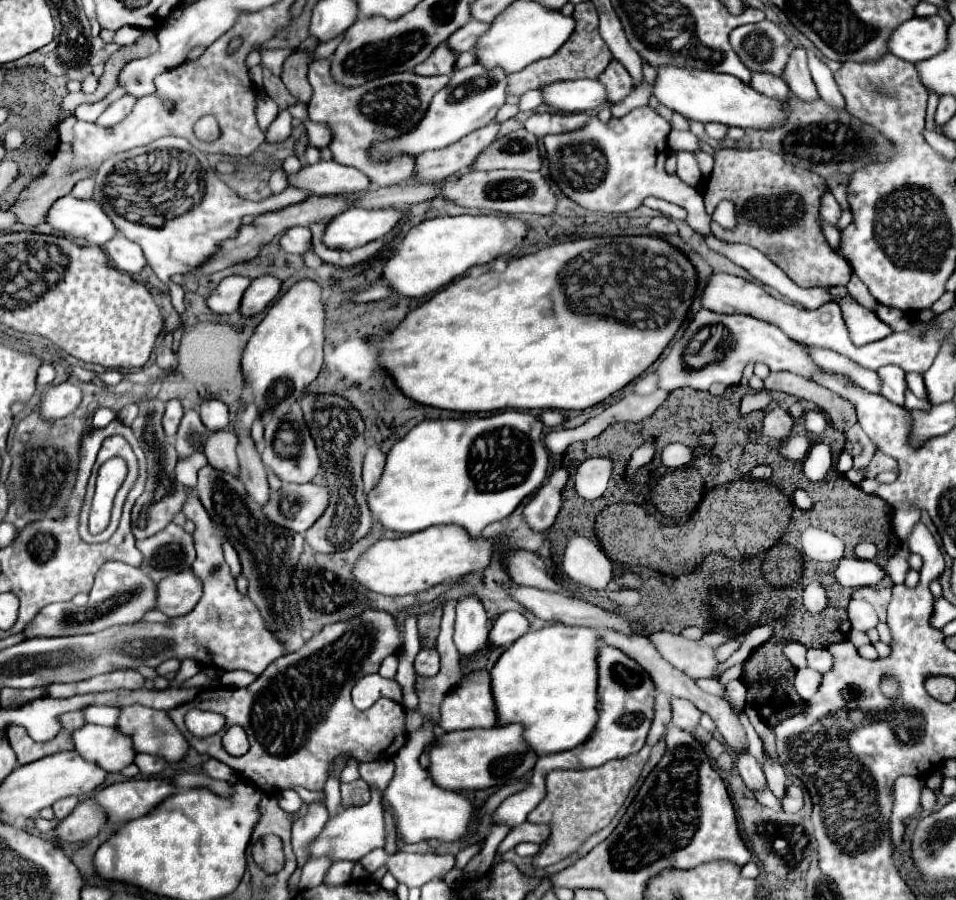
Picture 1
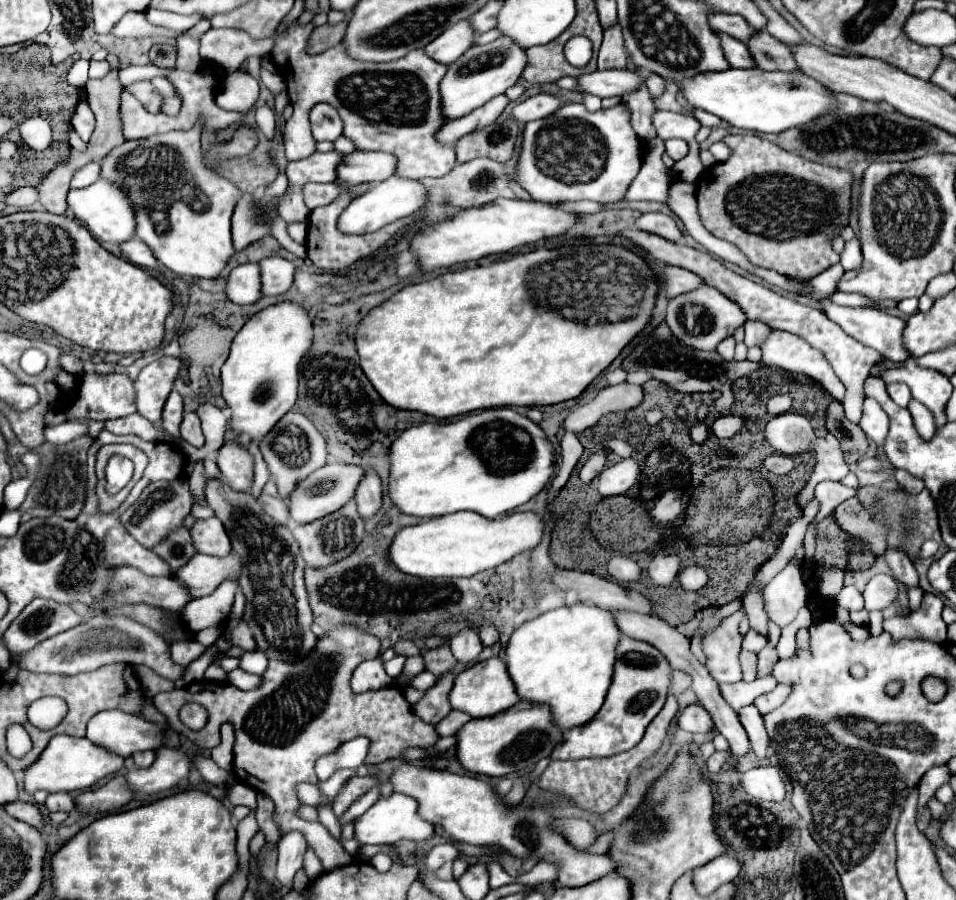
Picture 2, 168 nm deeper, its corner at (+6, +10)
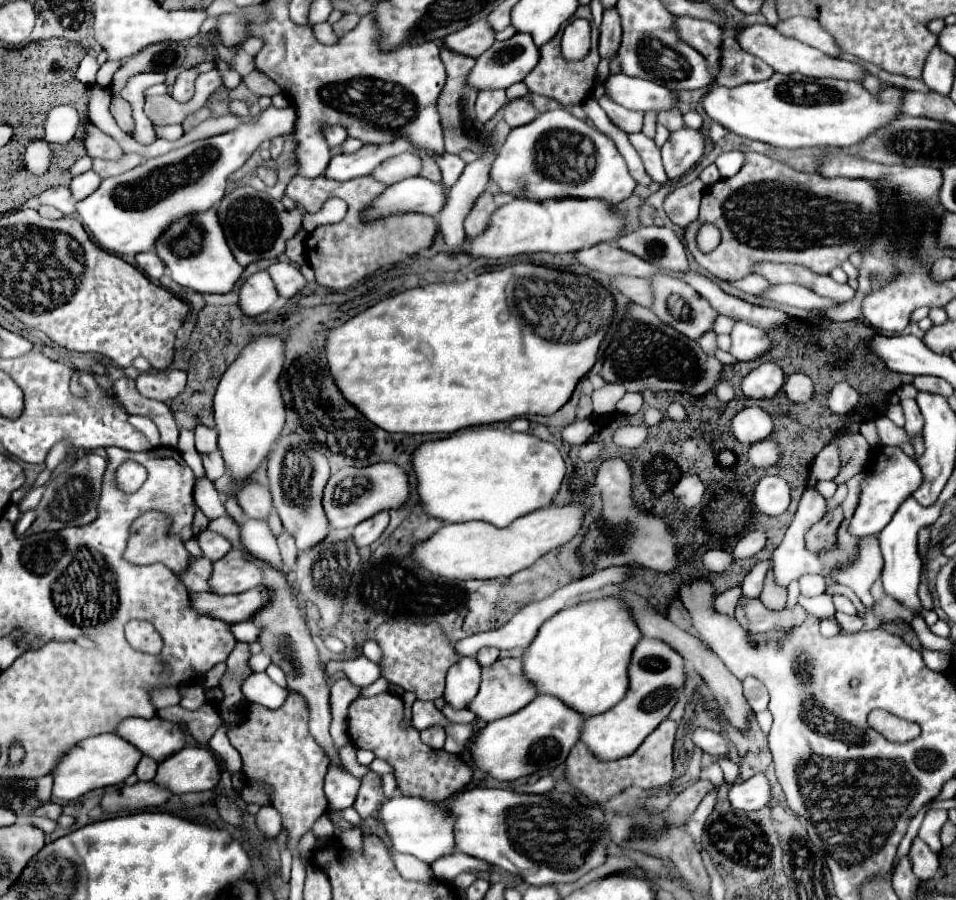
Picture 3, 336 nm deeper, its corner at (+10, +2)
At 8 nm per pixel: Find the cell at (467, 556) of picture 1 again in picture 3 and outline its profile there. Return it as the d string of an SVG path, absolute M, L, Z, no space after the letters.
M579 505L543 507L529 515L515 519L509 527L495 527L485 521L467 521L443 525L431 539L415 545L415 563L447 579L495 579L509 577L525 567L531 567L541 555L557 549L573 539L581 527L583 509Z

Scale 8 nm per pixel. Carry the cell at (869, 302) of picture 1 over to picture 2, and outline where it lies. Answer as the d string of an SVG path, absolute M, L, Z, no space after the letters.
M849 241L845 243L845 251L841 253L841 265L845 269L857 269L863 261L863 255L861 255L861 247L859 247L859 241Z

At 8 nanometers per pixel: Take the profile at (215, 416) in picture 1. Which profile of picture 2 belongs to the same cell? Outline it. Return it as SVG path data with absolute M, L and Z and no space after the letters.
M201 405L197 409L197 415L201 419L201 427L203 427L203 435L205 435L205 447L199 449L197 453L197 459L205 459L209 453L217 451L223 441L225 441L225 425L227 425L227 419L223 415L223 411L215 405Z

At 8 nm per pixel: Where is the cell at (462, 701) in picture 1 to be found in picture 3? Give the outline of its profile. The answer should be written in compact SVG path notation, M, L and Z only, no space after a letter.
M497 659L493 665L483 667L479 693L467 705L467 709L473 711L477 715L477 719L489 723L489 721L495 721L495 719L501 719L501 717L507 717L507 715L519 711L521 707L525 707L535 697L537 697L535 687L529 681L525 681L525 677L523 677L521 659Z

